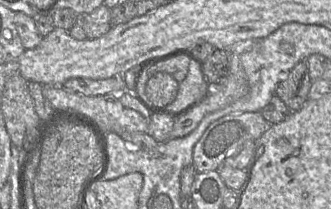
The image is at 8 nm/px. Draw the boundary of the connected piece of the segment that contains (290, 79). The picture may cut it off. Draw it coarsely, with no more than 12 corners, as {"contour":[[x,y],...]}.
{"contour":[[306,60],[278,84],[275,95],[292,111],[308,100]]}

